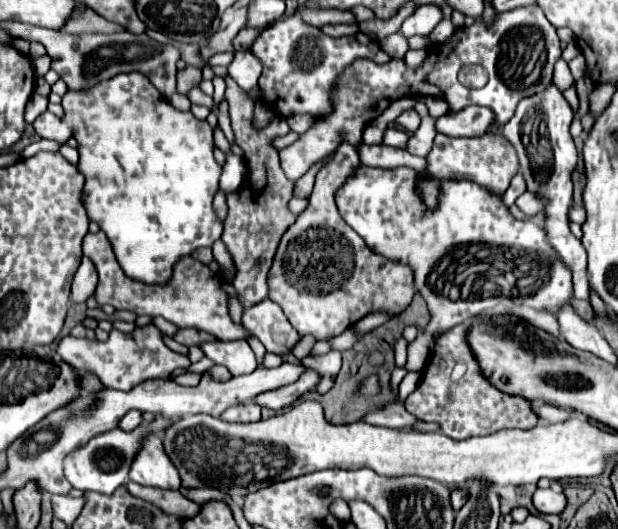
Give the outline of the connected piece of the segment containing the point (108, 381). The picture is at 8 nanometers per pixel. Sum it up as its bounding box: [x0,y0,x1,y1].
[57,325,191,391]

